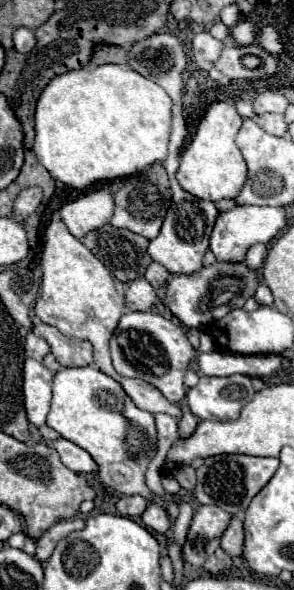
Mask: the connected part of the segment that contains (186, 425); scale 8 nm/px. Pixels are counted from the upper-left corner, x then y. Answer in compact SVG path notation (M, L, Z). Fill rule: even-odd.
M184 406L184 416L178 420L178 430L180 430L180 440L190 438L198 426L198 418L192 416L192 412Z

